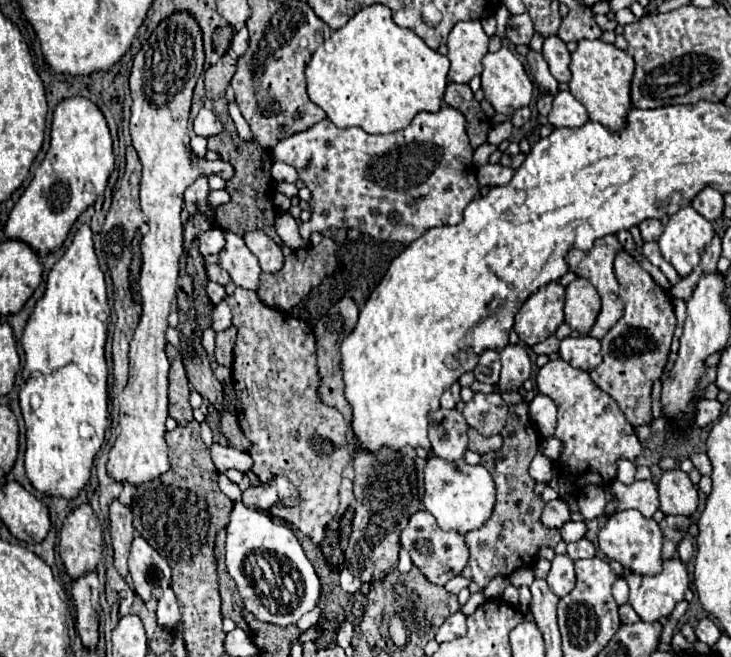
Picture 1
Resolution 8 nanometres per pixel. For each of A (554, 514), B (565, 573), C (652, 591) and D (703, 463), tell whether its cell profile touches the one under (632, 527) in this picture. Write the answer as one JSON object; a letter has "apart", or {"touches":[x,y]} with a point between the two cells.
{"A":"apart","B":"apart","C":{"touches":[649,574]},"D":"apart"}

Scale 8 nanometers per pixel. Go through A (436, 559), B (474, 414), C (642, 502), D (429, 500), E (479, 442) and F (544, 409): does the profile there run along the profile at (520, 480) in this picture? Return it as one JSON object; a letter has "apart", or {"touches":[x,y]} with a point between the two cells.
{"A":{"touches":[468,554]},"B":{"touches":[505,420]},"C":"apart","D":{"touches":[494,497]},"E":{"touches":[496,449]},"F":{"touches":[532,423]}}

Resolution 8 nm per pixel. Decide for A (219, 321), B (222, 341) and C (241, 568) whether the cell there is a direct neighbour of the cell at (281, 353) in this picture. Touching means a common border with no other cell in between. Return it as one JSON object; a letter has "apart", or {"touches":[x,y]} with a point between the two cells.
{"A":{"touches":[230,311]},"B":{"touches":[234,344]},"C":{"touches":[280,521]}}

